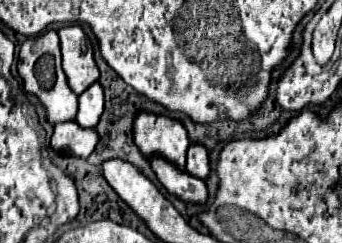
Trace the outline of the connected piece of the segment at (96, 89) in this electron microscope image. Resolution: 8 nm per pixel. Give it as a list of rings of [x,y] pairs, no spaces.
[[[93,82],[79,96],[79,112],[77,112],[75,120],[83,128],[95,128],[101,112],[103,112],[103,88],[99,82]]]

